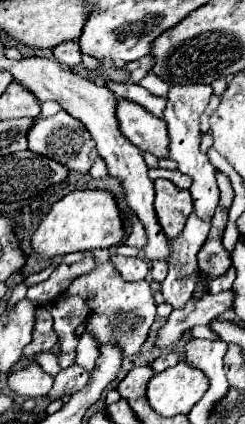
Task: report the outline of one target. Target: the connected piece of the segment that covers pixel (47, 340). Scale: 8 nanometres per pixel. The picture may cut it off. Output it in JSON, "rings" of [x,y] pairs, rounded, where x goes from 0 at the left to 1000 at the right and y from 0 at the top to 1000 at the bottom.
{"rings":[[[159,719],[151,733],[151,752],[143,752],[143,771],[135,771],[135,804],[102,818],[102,842],[127,842],[135,833],[208,823],[233,809],[233,790],[216,781],[216,752],[192,724]]]}

